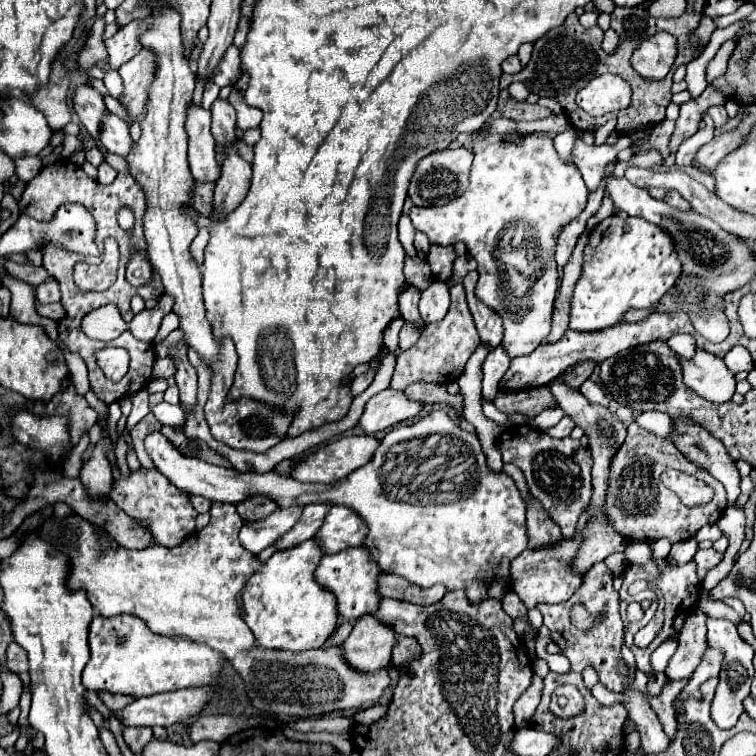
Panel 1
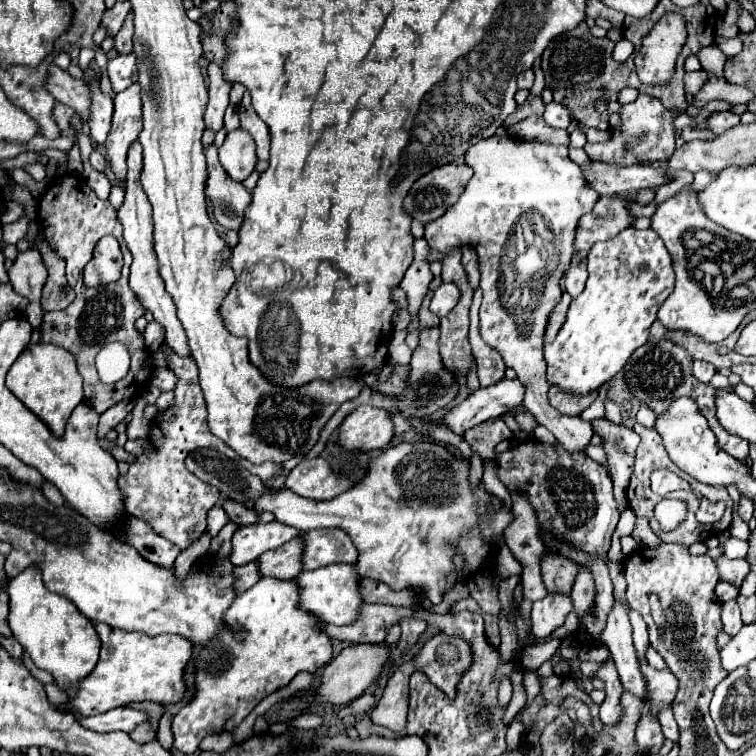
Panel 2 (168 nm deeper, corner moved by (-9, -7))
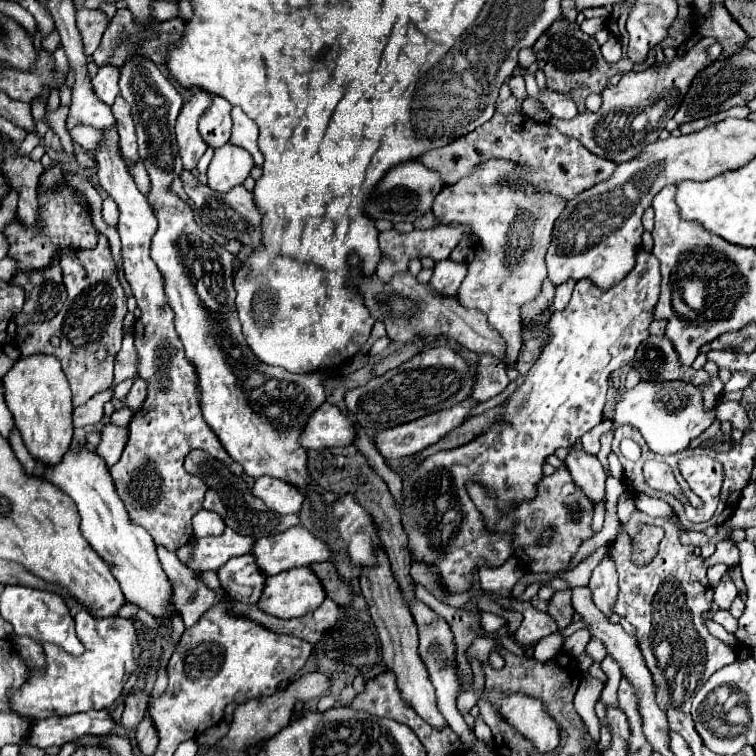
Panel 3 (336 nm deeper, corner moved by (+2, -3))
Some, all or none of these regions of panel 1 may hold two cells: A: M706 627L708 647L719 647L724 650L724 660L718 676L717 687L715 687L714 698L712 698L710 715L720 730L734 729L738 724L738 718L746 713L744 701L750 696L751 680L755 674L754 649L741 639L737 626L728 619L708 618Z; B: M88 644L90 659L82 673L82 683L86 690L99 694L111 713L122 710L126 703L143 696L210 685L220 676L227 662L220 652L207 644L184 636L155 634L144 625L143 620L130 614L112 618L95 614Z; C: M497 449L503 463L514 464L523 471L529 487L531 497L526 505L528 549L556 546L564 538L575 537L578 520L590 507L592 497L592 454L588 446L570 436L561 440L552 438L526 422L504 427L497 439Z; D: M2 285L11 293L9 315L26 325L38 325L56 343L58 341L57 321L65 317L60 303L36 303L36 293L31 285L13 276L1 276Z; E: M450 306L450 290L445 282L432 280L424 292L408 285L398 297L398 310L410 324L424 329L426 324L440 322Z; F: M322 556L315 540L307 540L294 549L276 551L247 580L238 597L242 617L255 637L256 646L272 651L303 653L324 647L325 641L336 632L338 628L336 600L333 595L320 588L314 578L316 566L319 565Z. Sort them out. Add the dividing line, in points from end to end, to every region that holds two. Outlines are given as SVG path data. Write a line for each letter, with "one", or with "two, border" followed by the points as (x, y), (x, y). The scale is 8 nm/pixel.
A: one
B: two, border (97, 692), (106, 691), (129, 694), (135, 699)
C: two, border (531, 496), (539, 502), (565, 537)
D: two, border (36, 303), (34, 309), (40, 315), (56, 321)
E: two, border (421, 292), (417, 308), (420, 317), (426, 323)
F: one

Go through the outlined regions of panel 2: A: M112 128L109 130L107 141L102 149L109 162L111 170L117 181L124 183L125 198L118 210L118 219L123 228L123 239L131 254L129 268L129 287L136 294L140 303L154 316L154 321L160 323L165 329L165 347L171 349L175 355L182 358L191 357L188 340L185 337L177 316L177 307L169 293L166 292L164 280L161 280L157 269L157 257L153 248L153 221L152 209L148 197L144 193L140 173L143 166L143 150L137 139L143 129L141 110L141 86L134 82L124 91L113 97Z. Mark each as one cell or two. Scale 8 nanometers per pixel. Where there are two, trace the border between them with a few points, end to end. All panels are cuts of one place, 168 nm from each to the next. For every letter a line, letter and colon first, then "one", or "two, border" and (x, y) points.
A: two, border (136, 142), (128, 148), (126, 154), (124, 182)

